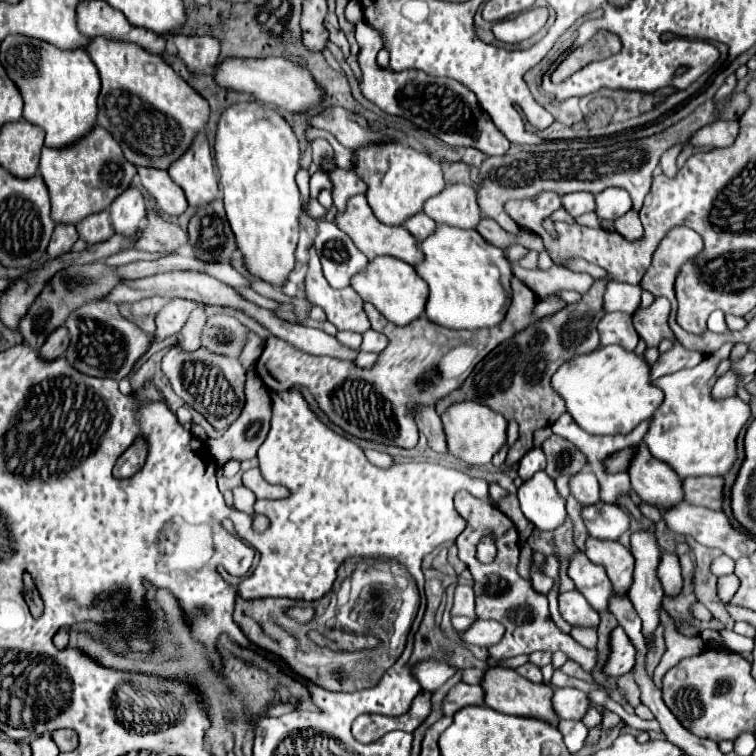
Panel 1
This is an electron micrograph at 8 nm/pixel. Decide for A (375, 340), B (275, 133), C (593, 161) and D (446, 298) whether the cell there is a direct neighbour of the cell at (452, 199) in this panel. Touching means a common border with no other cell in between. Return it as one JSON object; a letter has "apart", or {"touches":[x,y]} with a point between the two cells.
{"A":"apart","B":"apart","C":{"touches":[477,202]},"D":{"touches":[456,227]}}

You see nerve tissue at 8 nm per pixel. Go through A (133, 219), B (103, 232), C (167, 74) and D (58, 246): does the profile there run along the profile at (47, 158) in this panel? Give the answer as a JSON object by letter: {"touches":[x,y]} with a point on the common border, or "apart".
{"A":{"touches":[118,195]},"B":{"touches":[91,215]},"C":{"touches":[118,143]},"D":{"touches":[65,223]}}

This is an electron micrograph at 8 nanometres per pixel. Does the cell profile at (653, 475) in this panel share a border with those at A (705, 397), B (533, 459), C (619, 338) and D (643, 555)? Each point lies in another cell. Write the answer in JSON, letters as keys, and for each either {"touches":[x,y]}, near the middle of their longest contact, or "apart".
{"A":{"touches":[660,460]},"B":"apart","C":"apart","D":"apart"}

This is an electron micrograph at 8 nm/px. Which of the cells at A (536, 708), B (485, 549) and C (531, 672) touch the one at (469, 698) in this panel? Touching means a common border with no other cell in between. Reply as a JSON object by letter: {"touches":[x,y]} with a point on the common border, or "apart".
{"A":{"touches":[483,694]},"B":"apart","C":"apart"}

